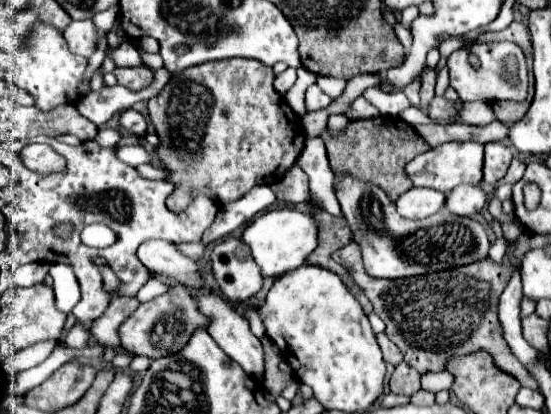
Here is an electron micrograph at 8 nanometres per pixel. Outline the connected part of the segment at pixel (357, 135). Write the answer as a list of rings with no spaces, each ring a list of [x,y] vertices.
[[[373,117],[349,121],[349,131],[343,131],[337,137],[327,135],[323,141],[327,145],[329,163],[335,175],[347,173],[363,181],[377,183],[393,201],[413,187],[411,181],[407,179],[407,173],[403,173],[407,161],[431,149],[419,137],[419,133],[415,133],[415,127],[405,123],[401,117]]]

